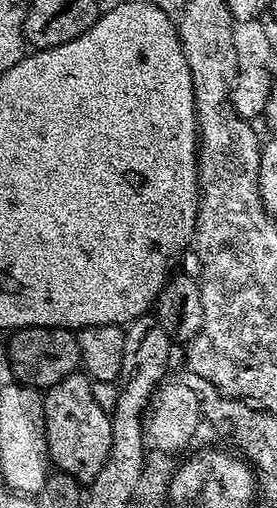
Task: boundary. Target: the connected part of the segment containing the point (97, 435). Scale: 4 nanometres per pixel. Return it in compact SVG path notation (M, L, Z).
M74 374L63 378L54 388L44 393L45 397L45 433L49 447L49 459L60 471L68 476L74 476L78 482L91 482L103 470L107 462L107 454L111 450L111 426L113 425L110 413L105 411L104 403L93 393L94 385L88 376Z

